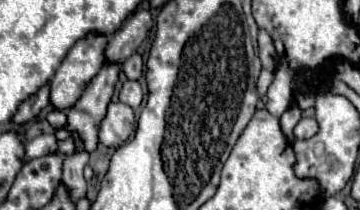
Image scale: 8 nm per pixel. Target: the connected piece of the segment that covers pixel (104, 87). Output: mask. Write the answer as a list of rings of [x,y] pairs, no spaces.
[[[104,62],[100,72],[90,80],[88,88],[80,96],[80,100],[68,112],[68,126],[88,142],[88,152],[96,150],[98,144],[98,124],[106,114],[106,106],[110,104],[114,84],[122,64],[118,62]]]

